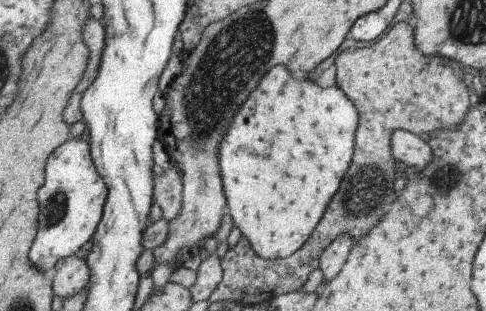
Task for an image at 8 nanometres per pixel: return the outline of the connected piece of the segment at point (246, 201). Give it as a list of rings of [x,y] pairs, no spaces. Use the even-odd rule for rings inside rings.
[[[277,66],[275,72],[271,70],[239,112],[221,152],[229,213],[260,258],[267,261],[290,258],[310,241],[354,162],[359,112],[339,86],[321,88],[309,80],[297,80],[285,66]]]

